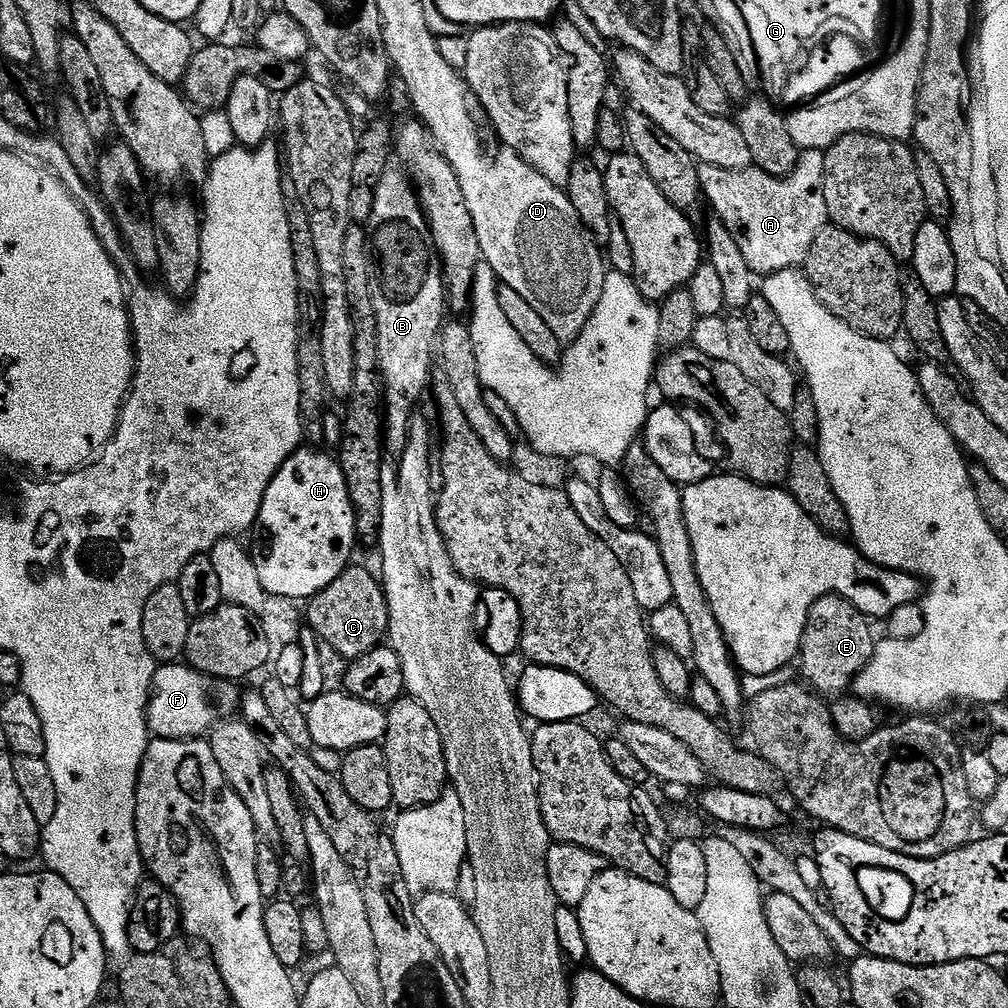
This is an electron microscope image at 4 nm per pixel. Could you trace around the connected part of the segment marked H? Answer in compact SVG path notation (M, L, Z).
M307 446L296 451L280 467L278 474L274 474L262 498L258 528L264 533L260 536L261 548L251 549L252 561L267 595L304 602L330 586L330 582L334 582L334 578L338 578L338 574L349 567L352 547L358 544L355 510L352 508L348 483L340 469L339 459L335 455L315 452Z

